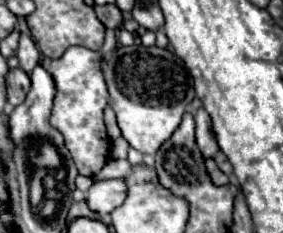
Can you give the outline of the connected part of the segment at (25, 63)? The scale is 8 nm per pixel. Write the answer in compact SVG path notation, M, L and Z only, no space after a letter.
M22 34L20 36L20 44L18 44L18 52L16 52L18 60L20 60L20 68L24 72L30 72L38 62L40 62L40 52L32 40L32 36Z

